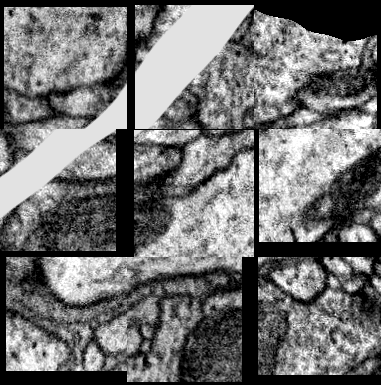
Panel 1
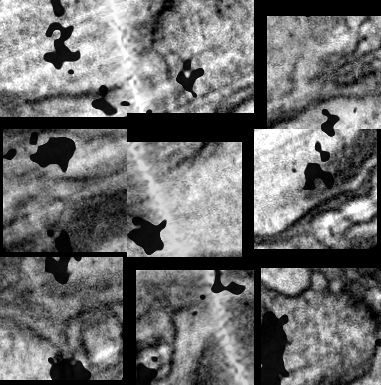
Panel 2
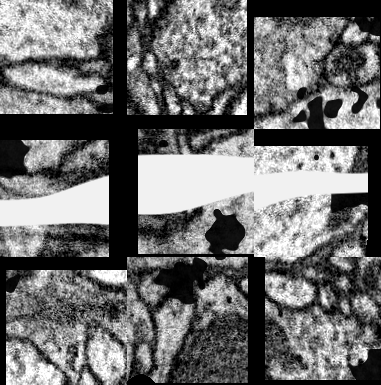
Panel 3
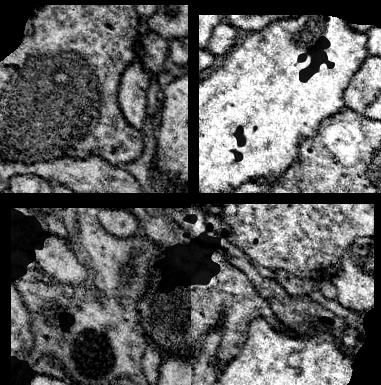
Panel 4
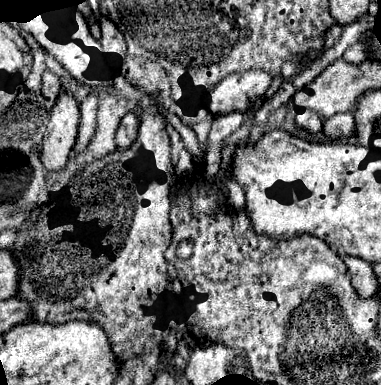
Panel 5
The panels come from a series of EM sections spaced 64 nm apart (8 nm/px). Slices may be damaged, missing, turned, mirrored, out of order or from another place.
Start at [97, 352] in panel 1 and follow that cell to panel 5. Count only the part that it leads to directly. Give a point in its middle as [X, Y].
[51, 88]

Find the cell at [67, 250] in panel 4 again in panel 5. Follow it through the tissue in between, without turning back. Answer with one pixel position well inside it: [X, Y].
[59, 138]

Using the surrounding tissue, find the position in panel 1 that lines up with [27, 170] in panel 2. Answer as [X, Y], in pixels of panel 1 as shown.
[0, 147]

